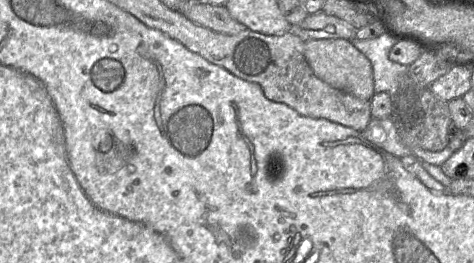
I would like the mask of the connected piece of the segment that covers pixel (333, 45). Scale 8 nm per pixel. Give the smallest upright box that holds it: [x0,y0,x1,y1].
[304,39,374,101]

